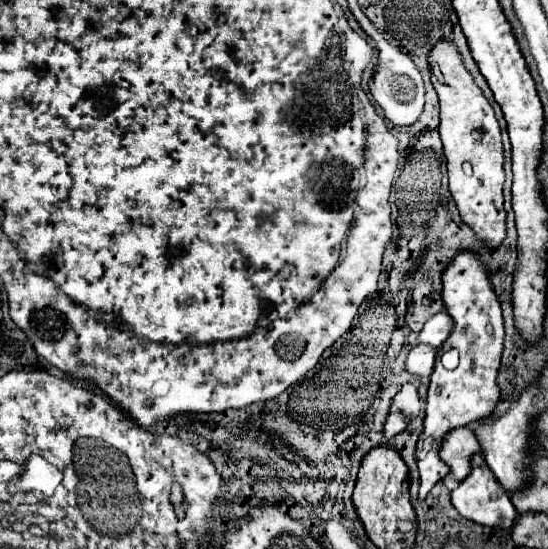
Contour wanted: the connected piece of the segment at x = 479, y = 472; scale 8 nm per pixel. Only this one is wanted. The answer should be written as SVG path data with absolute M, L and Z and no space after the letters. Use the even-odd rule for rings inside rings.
M479 453L471 457L471 473L459 483L457 489L451 491L451 503L465 519L471 519L471 521L487 525L487 527L509 529L513 525L513 521L517 519L517 511L509 499L507 491L497 481L497 477L491 473L491 469L487 469L487 463L483 461L483 457Z

